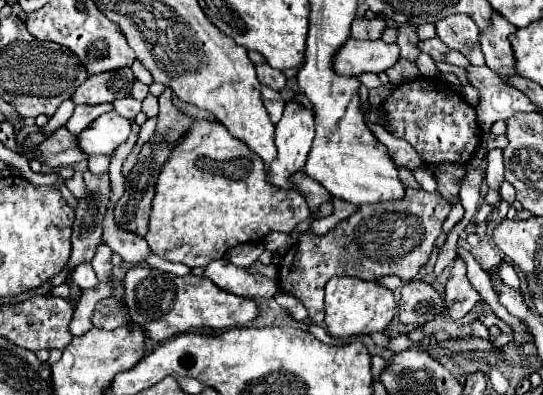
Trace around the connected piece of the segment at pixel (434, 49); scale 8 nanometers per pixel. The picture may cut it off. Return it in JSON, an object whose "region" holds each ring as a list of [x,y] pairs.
{"region":[[[431,38],[431,40],[421,40],[421,50],[429,54],[437,62],[445,62],[445,56],[449,54],[447,44],[441,44],[441,38]]]}

